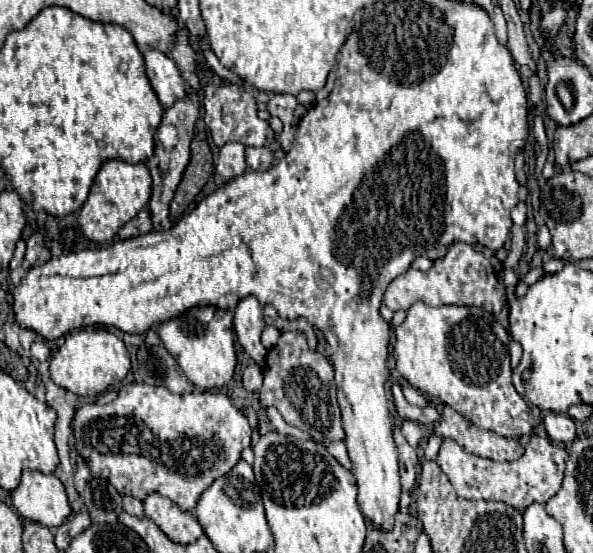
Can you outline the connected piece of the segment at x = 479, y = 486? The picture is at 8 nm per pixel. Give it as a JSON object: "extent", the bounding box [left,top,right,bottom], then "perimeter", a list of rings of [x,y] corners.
{"extent":[436,434,568,512],"perimeter":[[[534,434],[530,438],[530,442],[526,444],[522,458],[518,458],[514,462],[494,462],[494,460],[488,460],[482,456],[468,454],[454,440],[446,438],[446,440],[442,440],[436,462],[442,468],[442,472],[448,476],[448,480],[452,482],[454,490],[462,498],[504,502],[522,512],[532,502],[546,504],[560,490],[562,478],[564,478],[564,468],[568,462],[568,452],[562,444],[556,444],[548,438],[540,438]]]}

